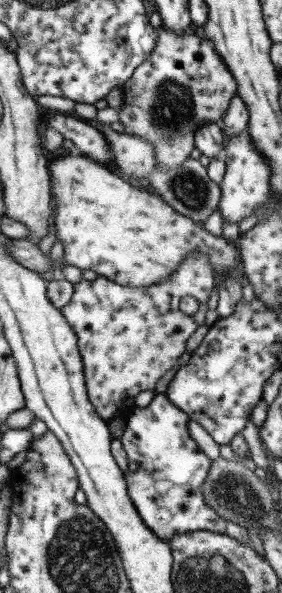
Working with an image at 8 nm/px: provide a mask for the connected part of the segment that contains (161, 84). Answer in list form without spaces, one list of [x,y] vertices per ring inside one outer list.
[[[159,27],[158,44],[150,50],[149,56],[134,71],[134,76],[120,88],[122,104],[118,108],[119,122],[124,125],[124,134],[138,135],[154,146],[155,165],[159,170],[175,168],[181,164],[193,148],[193,131],[200,123],[222,120],[226,107],[236,92],[234,75],[228,71],[214,45],[194,30],[178,35],[170,29]]]

